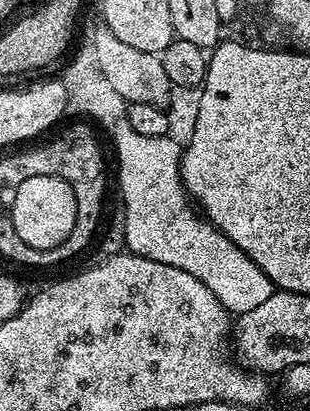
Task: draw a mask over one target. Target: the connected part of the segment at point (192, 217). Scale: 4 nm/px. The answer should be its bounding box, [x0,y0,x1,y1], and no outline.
[112,121,276,317]

